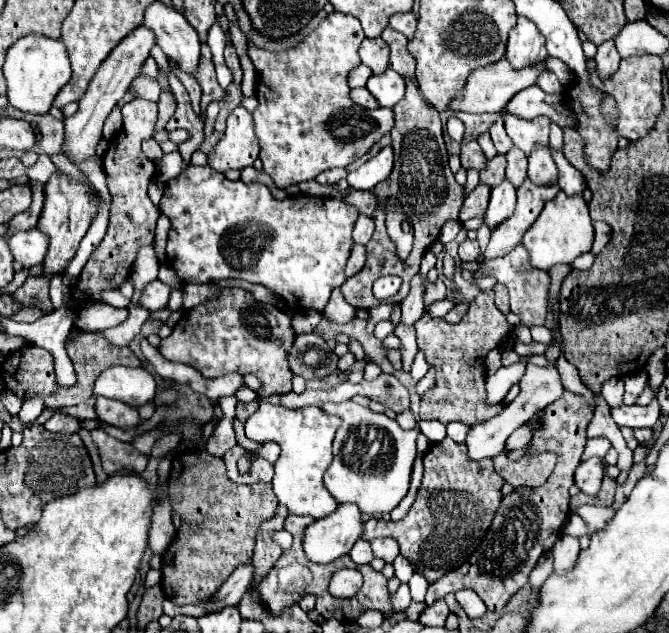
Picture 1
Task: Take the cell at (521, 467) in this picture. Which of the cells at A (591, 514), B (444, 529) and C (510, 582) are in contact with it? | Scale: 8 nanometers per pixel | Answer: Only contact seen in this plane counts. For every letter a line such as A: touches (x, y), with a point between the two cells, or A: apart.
A: apart
B: touches (500, 475)
C: touches (548, 476)

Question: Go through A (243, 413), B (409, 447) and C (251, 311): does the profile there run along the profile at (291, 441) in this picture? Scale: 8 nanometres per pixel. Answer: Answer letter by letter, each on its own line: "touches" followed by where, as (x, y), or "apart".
A: touches (254, 412)
B: touches (332, 453)
C: touches (267, 399)

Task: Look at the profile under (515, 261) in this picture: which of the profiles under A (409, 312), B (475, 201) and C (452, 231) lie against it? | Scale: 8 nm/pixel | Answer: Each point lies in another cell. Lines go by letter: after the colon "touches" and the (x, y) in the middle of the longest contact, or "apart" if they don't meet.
A: apart
B: apart
C: apart

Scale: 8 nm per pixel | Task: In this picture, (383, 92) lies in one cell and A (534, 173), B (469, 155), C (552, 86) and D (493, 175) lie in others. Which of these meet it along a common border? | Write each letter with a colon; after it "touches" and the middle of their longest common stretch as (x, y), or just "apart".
A: apart
B: apart
C: apart
D: apart

